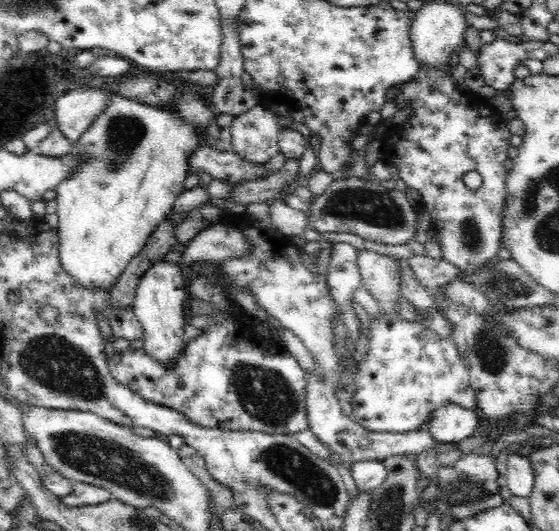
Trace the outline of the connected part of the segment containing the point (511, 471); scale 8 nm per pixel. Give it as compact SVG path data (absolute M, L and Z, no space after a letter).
M513 451L512 455L508 456L504 477L509 494L528 498L533 486L533 469L526 451Z

